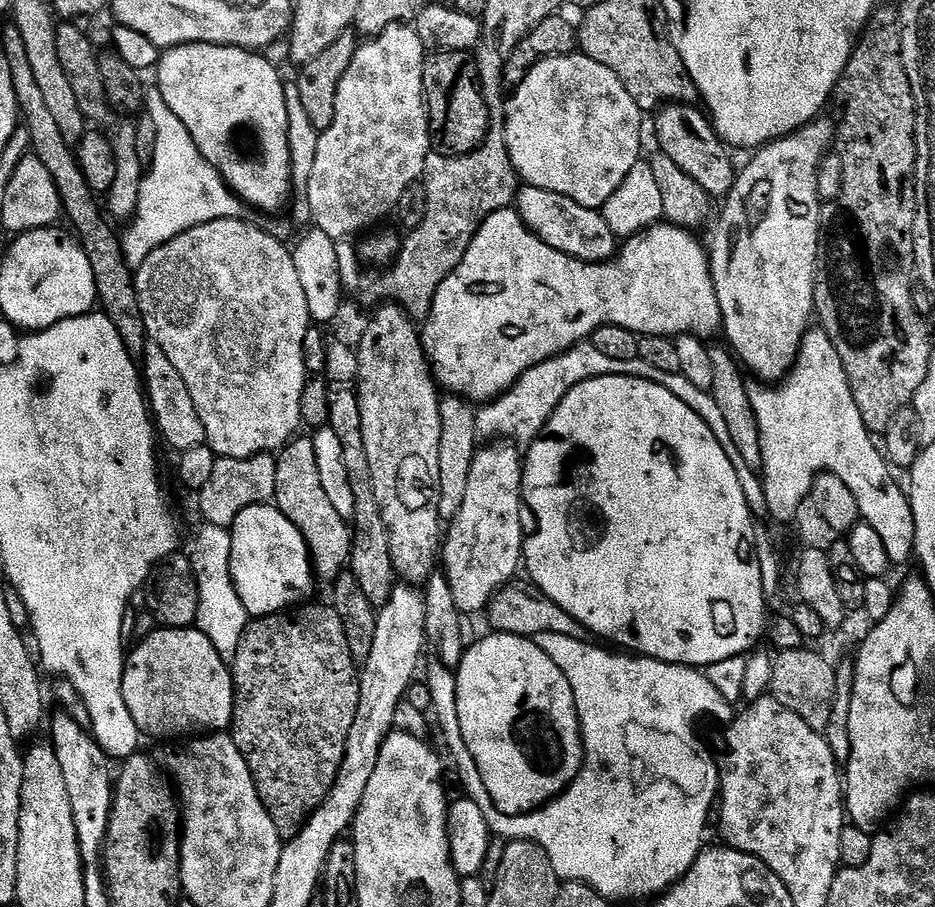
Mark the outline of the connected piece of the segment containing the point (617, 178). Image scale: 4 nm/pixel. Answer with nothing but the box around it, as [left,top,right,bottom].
[502,54,645,210]

